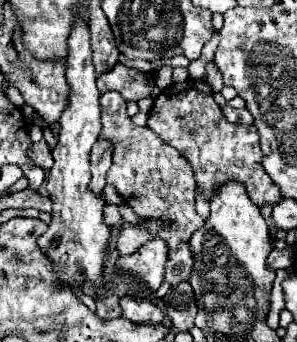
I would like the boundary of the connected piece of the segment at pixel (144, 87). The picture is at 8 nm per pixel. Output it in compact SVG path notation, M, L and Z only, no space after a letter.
M116 64L110 72L97 78L96 83L100 93L106 90L116 90L124 96L124 100L134 100L134 102L150 96L152 88L156 86L152 74L144 74L140 70L126 68L124 64Z

